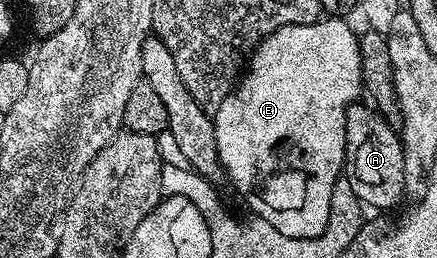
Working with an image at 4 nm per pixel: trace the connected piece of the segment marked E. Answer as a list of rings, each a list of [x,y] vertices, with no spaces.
[[[327,17],[313,23],[304,25],[286,25],[277,31],[273,31],[268,37],[264,37],[255,46],[242,74],[241,80],[234,90],[221,103],[219,110],[213,114],[215,122],[215,134],[217,135],[217,151],[223,164],[226,180],[235,184],[237,192],[243,196],[243,201],[252,210],[254,216],[268,221],[281,235],[290,237],[319,237],[325,231],[329,219],[333,216],[331,200],[333,199],[333,187],[341,180],[347,160],[347,140],[345,139],[345,119],[347,109],[356,104],[363,93],[363,76],[361,75],[361,51],[359,50],[360,34],[354,33],[347,26],[346,20],[337,17]]]

